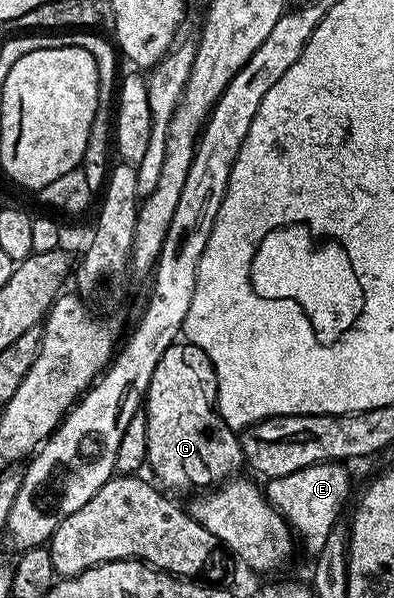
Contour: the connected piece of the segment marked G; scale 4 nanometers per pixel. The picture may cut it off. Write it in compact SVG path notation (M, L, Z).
M176 341L172 347L165 349L165 357L157 361L157 369L153 369L153 381L149 381L149 389L145 396L145 414L147 416L146 466L149 471L151 467L152 473L155 474L154 482L160 488L168 492L187 491L190 487L211 489L232 478L238 472L235 470L244 466L239 435L231 430L231 424L225 422L217 410L215 367L197 345Z

